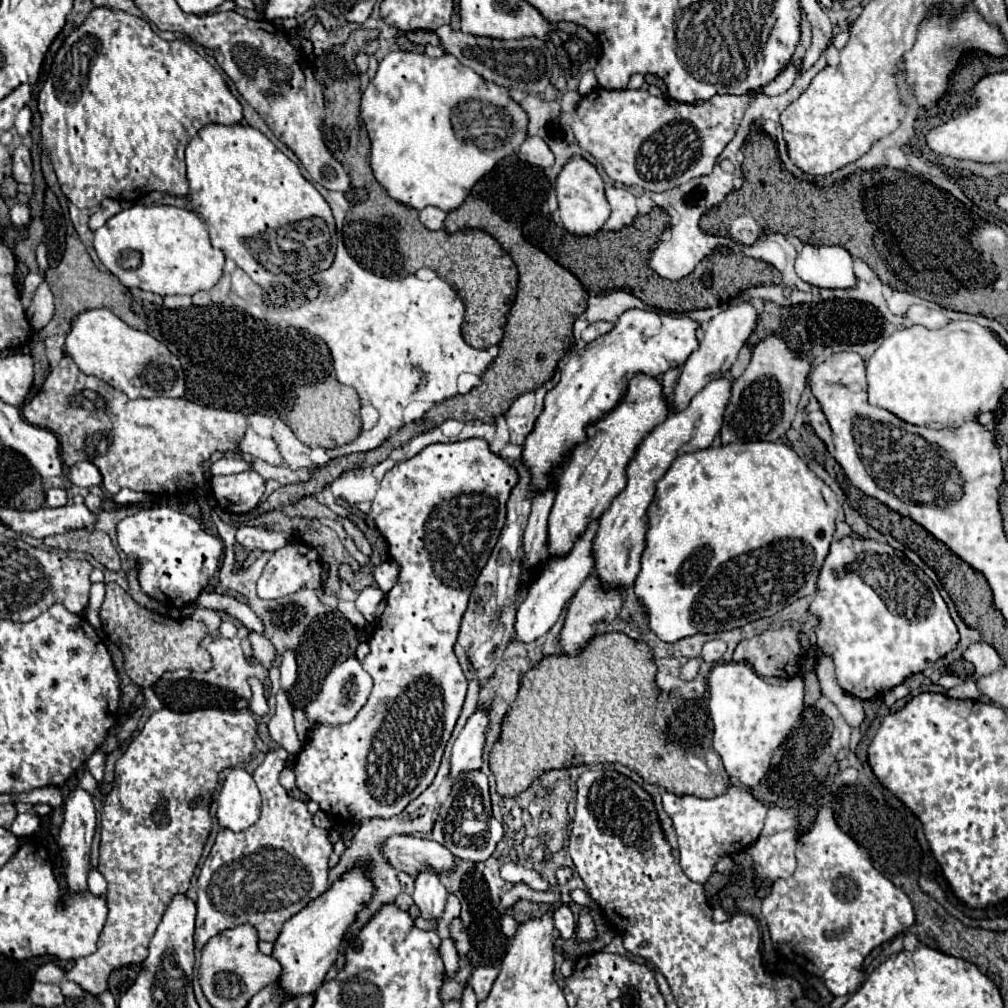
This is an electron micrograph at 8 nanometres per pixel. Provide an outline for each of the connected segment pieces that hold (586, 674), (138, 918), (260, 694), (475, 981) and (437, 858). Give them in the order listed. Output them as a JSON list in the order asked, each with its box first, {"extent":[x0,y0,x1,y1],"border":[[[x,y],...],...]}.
[{"extent":[489,632,731,798],"border":[[[621,632],[597,634],[577,656],[545,656],[539,666],[521,678],[519,694],[503,720],[499,742],[491,750],[489,766],[497,778],[497,792],[515,798],[525,792],[525,770],[533,780],[547,770],[583,764],[623,764],[637,772],[645,782],[657,784],[671,794],[715,798],[731,786],[725,768],[707,768],[705,754],[711,752],[713,724],[709,722],[709,696],[701,700],[683,700],[665,696],[655,686],[655,662],[645,642],[633,640]]]},{"extent":[67,708,257,994],"border":[[[161,708],[153,712],[145,722],[137,738],[131,740],[127,750],[115,764],[115,786],[103,802],[101,816],[101,846],[99,846],[99,872],[107,880],[107,922],[99,934],[95,954],[77,958],[75,966],[67,972],[67,978],[77,982],[91,994],[107,990],[107,978],[111,970],[129,964],[141,964],[147,958],[149,940],[161,922],[167,902],[175,894],[189,890],[189,880],[201,858],[205,840],[212,829],[209,804],[219,784],[219,772],[231,766],[241,766],[249,760],[255,750],[257,724],[249,710],[195,710],[195,712],[173,712]]]},{"extent":[248,678,269,717],"border":[[[249,678],[248,682],[252,691],[249,707],[252,712],[263,717],[269,712],[267,700],[264,696],[263,683],[257,678]]]},{"extent":[471,966,499,1000],"border":[[[481,966],[481,968],[473,970],[471,986],[473,986],[475,994],[477,994],[477,1000],[485,1000],[487,998],[497,974],[499,974],[499,970],[493,968],[493,966]]]},{"extent":[385,836,455,876],"border":[[[393,836],[385,842],[385,854],[389,858],[389,864],[397,870],[403,870],[411,876],[417,876],[419,872],[423,872],[425,868],[435,870],[435,874],[451,874],[455,870],[455,856],[441,846],[439,842],[431,840],[431,838],[415,838],[415,836]]]}]

